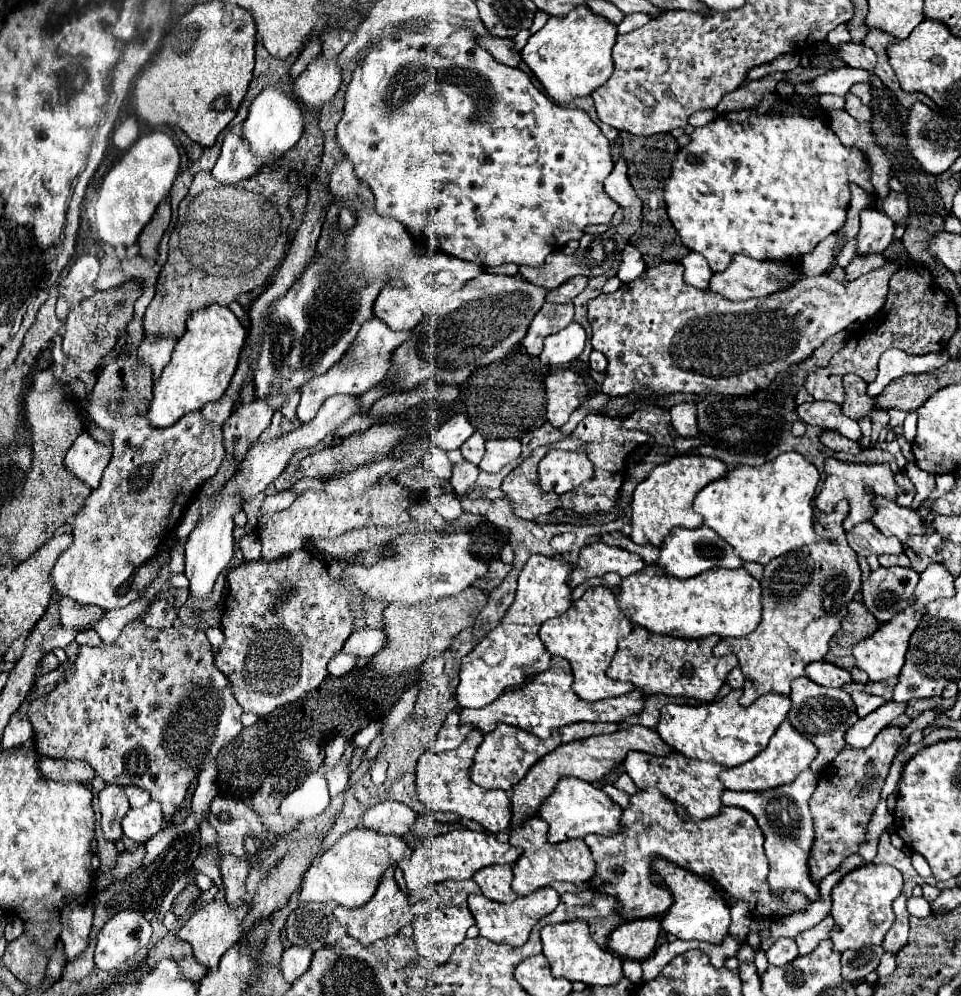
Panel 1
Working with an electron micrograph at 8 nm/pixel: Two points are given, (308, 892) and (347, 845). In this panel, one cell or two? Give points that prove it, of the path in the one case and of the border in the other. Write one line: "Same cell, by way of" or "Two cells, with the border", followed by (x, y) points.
Same cell, by way of (310, 887), (330, 864)

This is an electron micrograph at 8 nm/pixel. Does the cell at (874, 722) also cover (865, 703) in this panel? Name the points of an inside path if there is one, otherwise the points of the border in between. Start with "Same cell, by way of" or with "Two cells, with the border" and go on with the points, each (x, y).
Two cells, with the border (860, 718), (876, 711), (886, 702)

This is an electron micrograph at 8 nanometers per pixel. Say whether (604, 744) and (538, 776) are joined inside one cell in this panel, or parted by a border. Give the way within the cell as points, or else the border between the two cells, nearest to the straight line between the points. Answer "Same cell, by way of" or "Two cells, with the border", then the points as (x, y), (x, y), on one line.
Same cell, by way of (566, 762), (553, 765)

